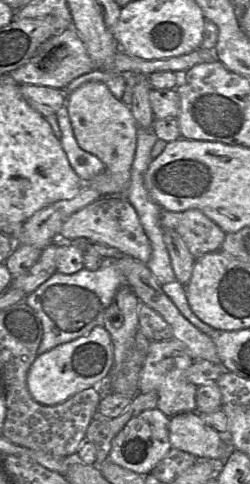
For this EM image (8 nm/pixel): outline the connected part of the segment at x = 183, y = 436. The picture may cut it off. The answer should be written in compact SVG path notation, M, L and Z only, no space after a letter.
M197 411L180 413L169 418L171 448L197 458L225 461L232 451L224 435L205 423Z

